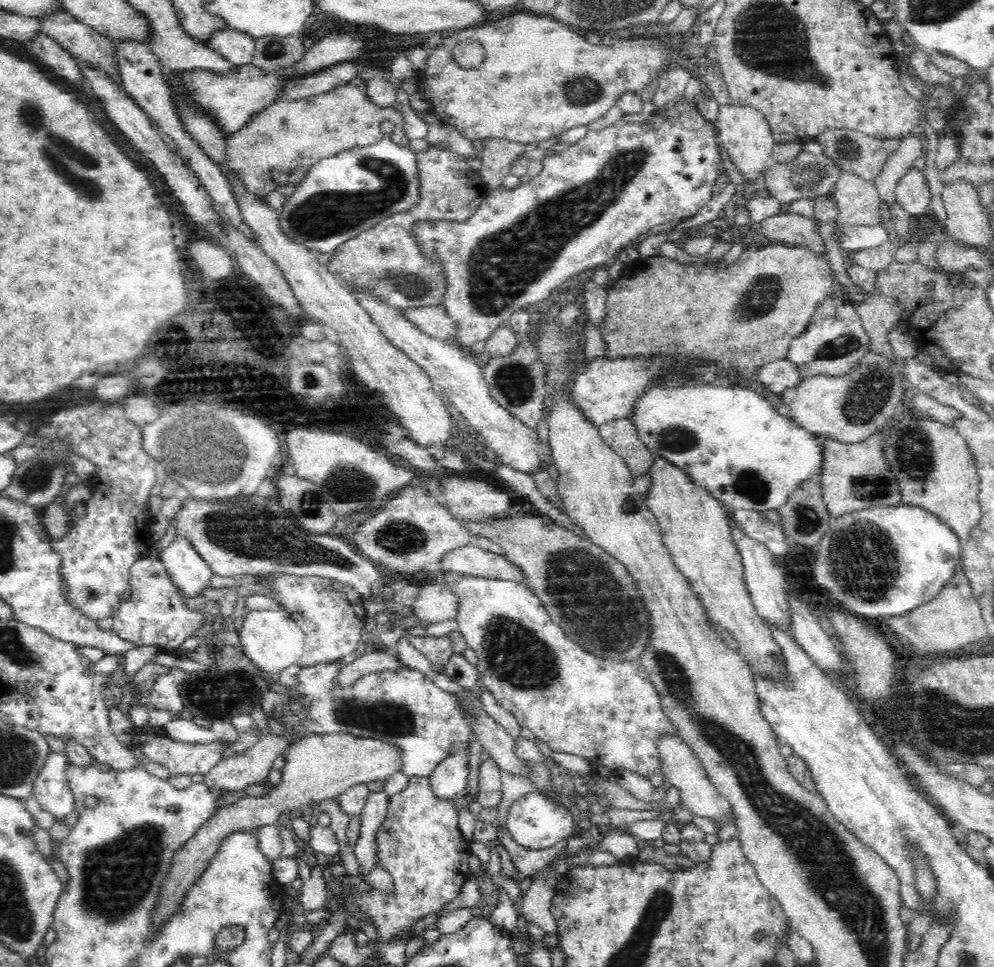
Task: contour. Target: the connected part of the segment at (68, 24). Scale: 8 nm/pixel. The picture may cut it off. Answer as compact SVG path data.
M58 12L54 16L44 16L38 18L40 25L42 25L42 32L46 36L53 38L62 48L65 48L72 56L85 62L91 70L103 72L108 75L108 79L123 89L122 71L118 65L118 57L116 57L116 44L106 36L102 36L96 32L94 28L89 27L87 24L76 20L71 14L65 12Z

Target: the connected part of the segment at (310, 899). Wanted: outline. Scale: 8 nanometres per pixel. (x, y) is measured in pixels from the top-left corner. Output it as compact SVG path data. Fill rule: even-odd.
M315 852L315 857L319 866L311 871L311 876L303 880L302 891L299 896L300 911L302 913L312 912L312 910L320 909L326 904L326 882L320 870L322 864L326 864L327 856Z

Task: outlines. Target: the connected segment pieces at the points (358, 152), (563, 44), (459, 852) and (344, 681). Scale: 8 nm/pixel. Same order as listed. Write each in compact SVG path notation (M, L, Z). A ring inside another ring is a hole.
M386 137L376 144L354 146L342 150L336 156L328 156L313 164L295 184L294 192L286 198L278 227L286 238L296 244L302 244L308 250L316 250L320 254L334 254L338 246L358 234L374 228L386 216L396 212L406 212L417 201L417 168L416 154L408 146L395 144Z
M529 12L517 13L505 18L498 18L497 20L494 20L494 22L488 22L483 26L481 25L479 28L468 27L467 29L460 29L455 32L456 34L454 34L454 36L448 36L446 42L443 42L440 46L436 46L436 48L433 48L429 52L428 58L426 58L426 66L424 66L423 70L417 72L417 74L420 82L425 84L422 86L420 93L426 95L426 99L430 100L430 104L432 104L431 111L436 115L438 121L456 128L456 130L464 136L464 139L470 141L496 138L520 142L526 146L528 144L536 145L542 141L557 137L574 127L587 126L589 123L602 118L611 107L616 106L616 99L618 99L618 96L620 96L622 92L626 92L626 90L629 92L639 92L639 94L641 94L642 90L650 85L651 82L660 80L660 73L665 69L665 66L668 63L674 62L678 63L678 65L682 65L682 67L690 66L692 68L694 68L695 65L692 54L689 54L684 48L681 48L680 45L676 47L676 45L663 44L661 40L650 35L648 36L648 34L639 36L627 32L620 35L621 39L619 43L616 43L613 46L590 44L589 41L586 42L586 39L584 38L585 35L581 31L576 30L576 32L572 32L572 30L568 30L567 25L556 22L556 20L552 20L551 17L531 14ZM466 38L474 38L474 40L480 40L480 42L484 44L484 48L486 49L486 64L484 64L480 70L462 72L460 67L452 60L452 56L450 56L452 49L456 46L456 42Z
M410 776L405 789L389 796L388 814L382 828L378 830L378 866L390 873L395 890L391 894L387 894L376 888L368 893L355 891L357 894L352 896L352 904L357 905L364 914L370 916L370 920L378 932L376 945L388 944L398 931L408 928L425 914L440 910L444 904L448 904L450 900L454 900L460 894L464 882L473 876L468 867L471 842L467 842L461 834L458 817L458 805L456 806L454 797L442 799L440 795L436 795L428 776Z
M372 651L364 653L355 661L347 663L338 676L340 685L348 685L356 679L366 676L368 673L405 671L408 666L400 660L395 651Z

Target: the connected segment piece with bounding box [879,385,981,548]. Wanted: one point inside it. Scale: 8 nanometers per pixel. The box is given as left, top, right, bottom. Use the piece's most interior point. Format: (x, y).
(932, 464)

